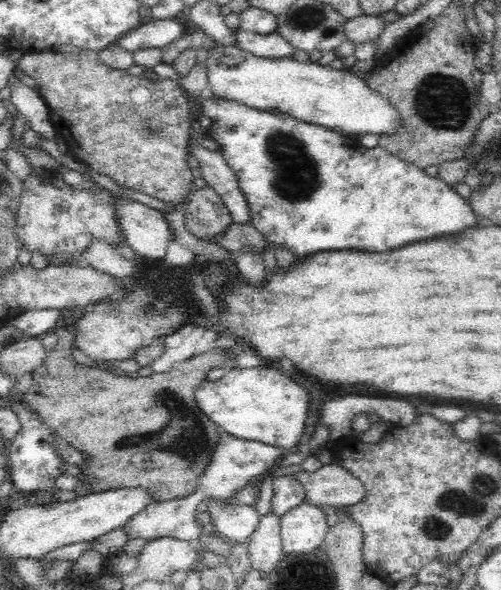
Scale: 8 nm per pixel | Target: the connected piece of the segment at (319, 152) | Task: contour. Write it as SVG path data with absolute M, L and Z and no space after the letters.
M211 95L209 98L199 101L203 115L213 121L207 133L219 144L217 152L221 153L221 156L238 177L241 191L245 195L244 198L249 206L249 212L251 212L251 226L257 229L271 244L285 245L295 256L305 257L313 255L313 253L319 253L319 251L341 251L341 249L359 249L359 251L383 253L383 251L399 249L399 247L409 245L413 241L431 239L431 237L437 237L437 235L443 235L443 233L457 233L457 231L461 231L465 227L485 225L484 220L471 210L468 200L457 194L454 186L445 183L438 176L429 176L425 170L397 158L384 148L377 146L374 149L366 149L362 145L355 145L355 141L351 141L351 139L345 141L342 134L326 127L321 127L321 125L298 121L285 113L253 110L245 105L237 104L237 101L227 100L226 98L215 98L215 96Z

